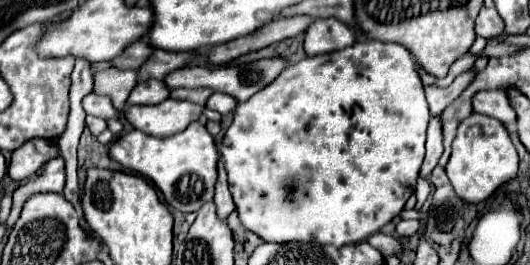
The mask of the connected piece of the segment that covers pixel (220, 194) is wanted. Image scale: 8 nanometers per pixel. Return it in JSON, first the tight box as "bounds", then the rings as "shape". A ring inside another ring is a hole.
{"bounds":[214,163,234,221],"shape":[[[218,163],[218,181],[216,181],[214,203],[216,203],[218,219],[226,221],[228,215],[234,211],[234,201],[232,201],[232,195],[230,195],[230,191],[228,191],[228,181],[226,181],[226,173],[224,173],[222,163]]]}

